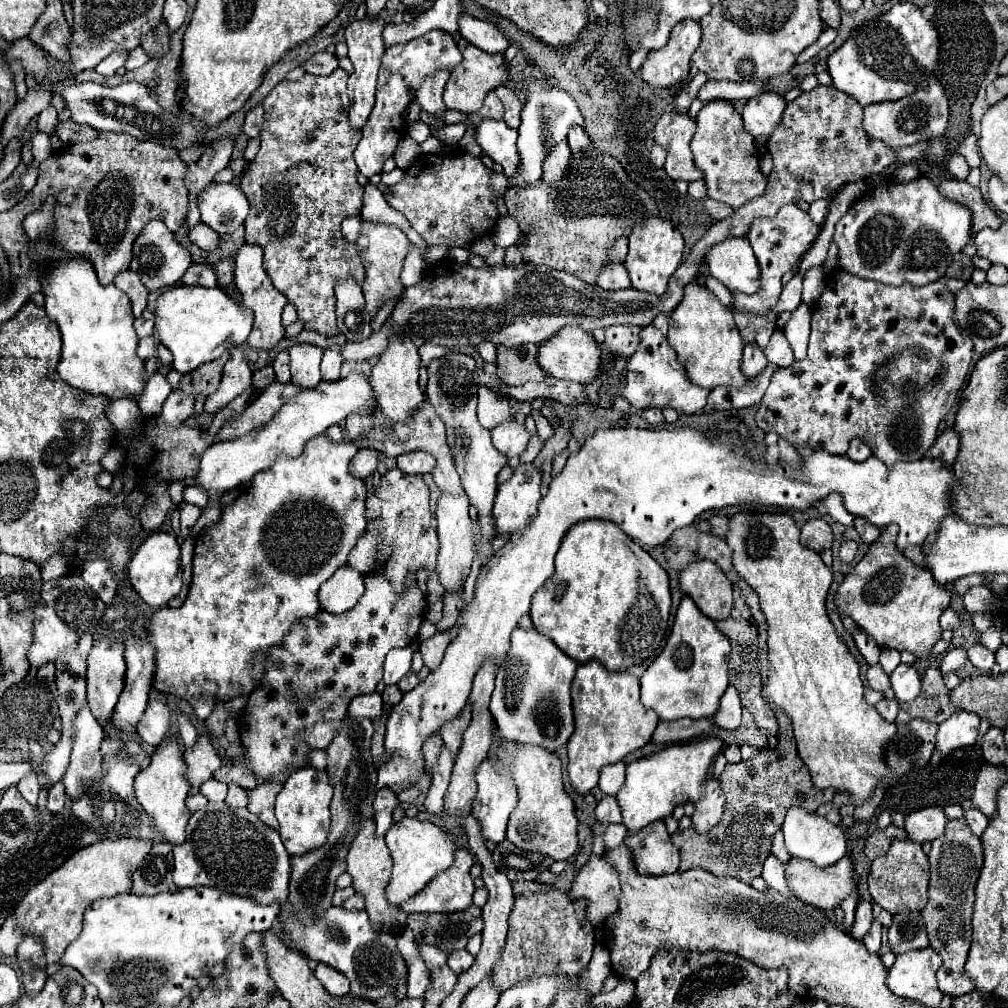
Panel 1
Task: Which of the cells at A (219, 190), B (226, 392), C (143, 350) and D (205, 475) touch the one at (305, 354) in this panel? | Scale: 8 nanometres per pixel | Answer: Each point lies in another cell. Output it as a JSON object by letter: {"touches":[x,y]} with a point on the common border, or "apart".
{"A":"apart","B":"apart","C":"apart","D":{"touches":[311,389]}}

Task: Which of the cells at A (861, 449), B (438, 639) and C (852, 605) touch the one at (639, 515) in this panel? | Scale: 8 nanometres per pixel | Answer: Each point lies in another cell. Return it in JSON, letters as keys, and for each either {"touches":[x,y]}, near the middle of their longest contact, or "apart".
{"A":{"touches":[853,459]},"B":{"touches":[443,657]},"C":{"touches":[897,534]}}

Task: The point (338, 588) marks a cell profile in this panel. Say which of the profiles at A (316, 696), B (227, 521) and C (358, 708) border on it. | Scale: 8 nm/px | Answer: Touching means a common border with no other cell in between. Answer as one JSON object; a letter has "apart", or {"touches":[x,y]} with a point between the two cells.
{"A":{"touches":[353,606]},"B":{"touches":[325,581]},"C":"apart"}

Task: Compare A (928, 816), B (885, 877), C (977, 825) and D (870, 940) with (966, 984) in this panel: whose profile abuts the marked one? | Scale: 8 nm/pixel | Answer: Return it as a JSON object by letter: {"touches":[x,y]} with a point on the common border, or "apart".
{"A":{"touches":[942,833]},"B":{"touches":[928,884]},"C":{"touches":[969,828]},"D":"apart"}

